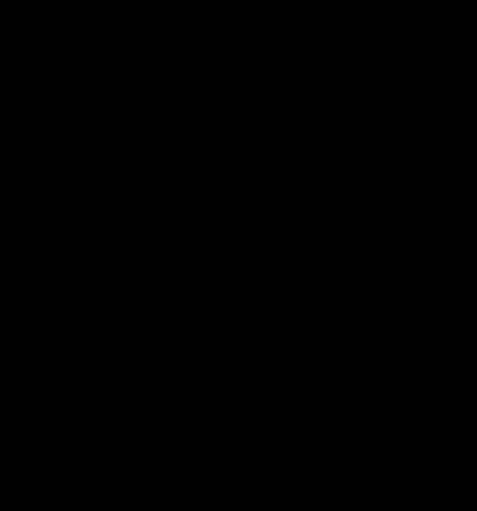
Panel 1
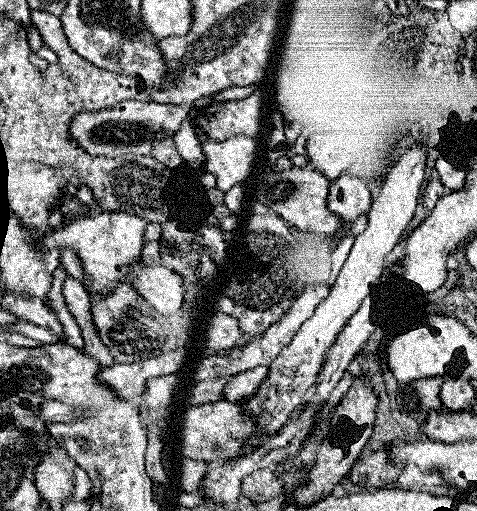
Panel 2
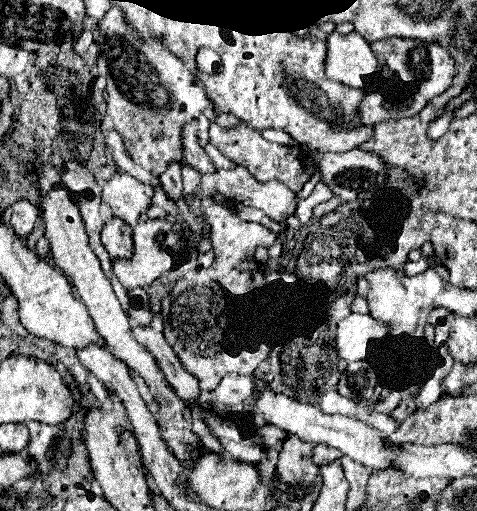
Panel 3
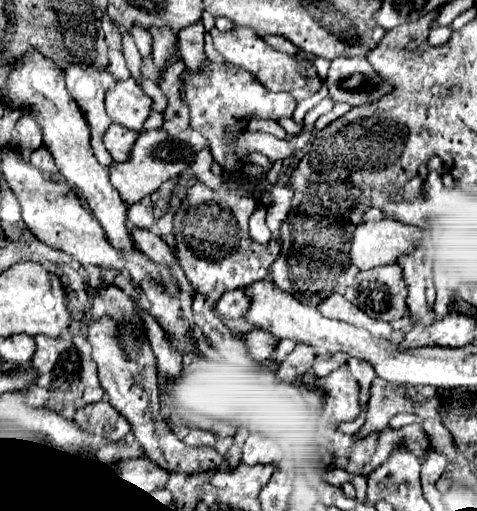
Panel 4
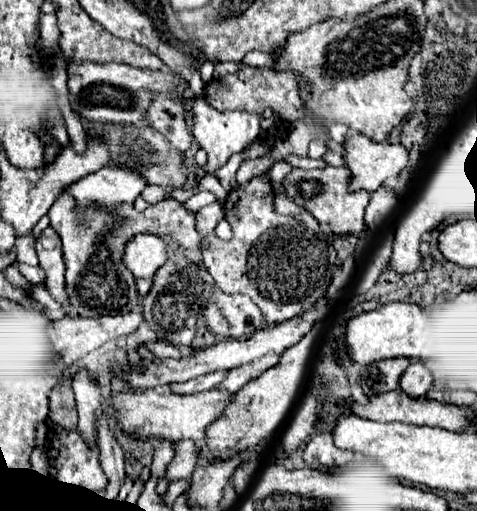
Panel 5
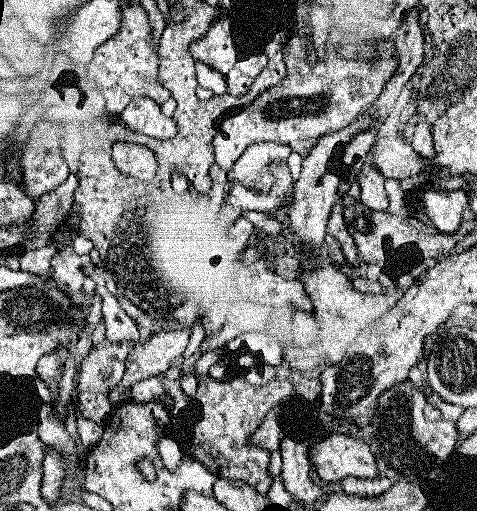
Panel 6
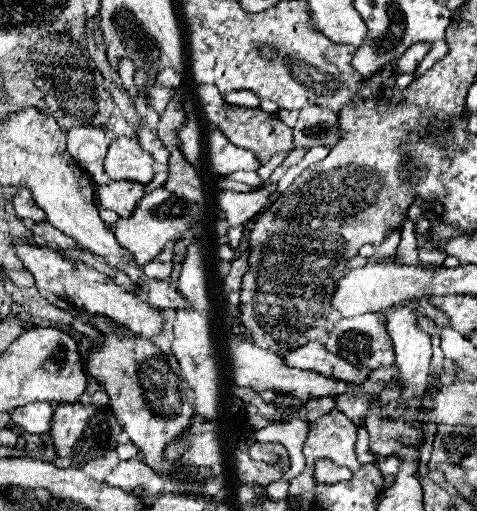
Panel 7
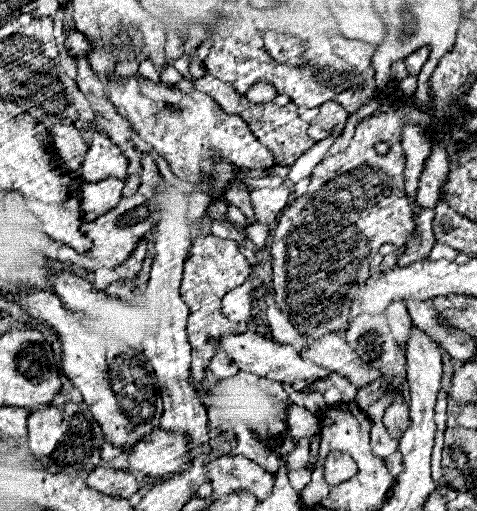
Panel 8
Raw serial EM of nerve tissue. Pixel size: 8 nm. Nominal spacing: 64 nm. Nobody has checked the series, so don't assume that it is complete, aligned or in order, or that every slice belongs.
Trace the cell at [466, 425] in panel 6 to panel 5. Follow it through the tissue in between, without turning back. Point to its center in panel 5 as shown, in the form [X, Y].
[415, 380]

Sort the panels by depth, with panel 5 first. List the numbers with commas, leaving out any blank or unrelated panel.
5, 2, 3, 4, 7, 8, 6

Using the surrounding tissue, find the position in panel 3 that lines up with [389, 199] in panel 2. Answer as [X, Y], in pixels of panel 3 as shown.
[80, 246]

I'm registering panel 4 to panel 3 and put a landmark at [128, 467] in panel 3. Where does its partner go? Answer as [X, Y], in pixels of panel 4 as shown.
[136, 377]

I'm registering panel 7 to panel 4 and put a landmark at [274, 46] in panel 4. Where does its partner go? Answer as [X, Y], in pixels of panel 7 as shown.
[238, 101]

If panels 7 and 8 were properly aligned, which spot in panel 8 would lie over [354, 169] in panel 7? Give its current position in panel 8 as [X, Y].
[369, 166]

